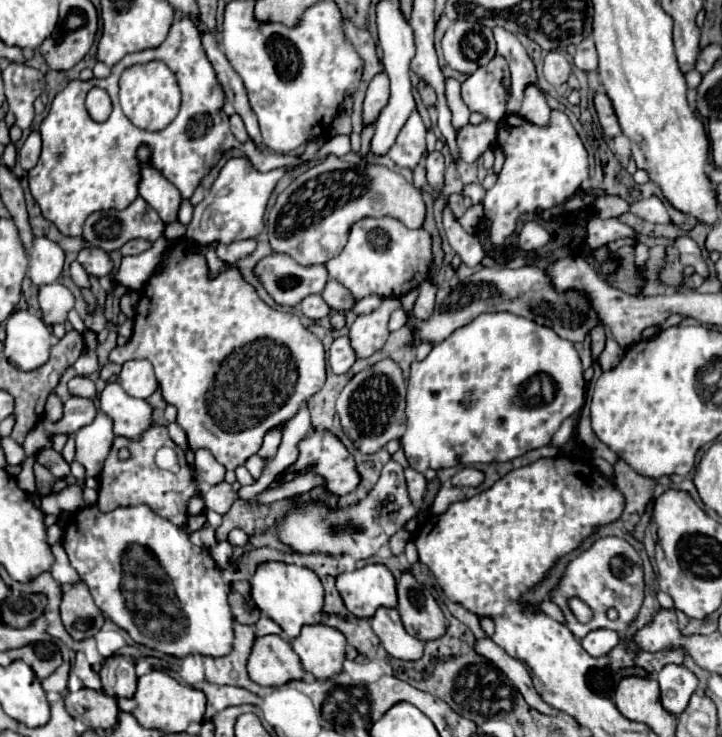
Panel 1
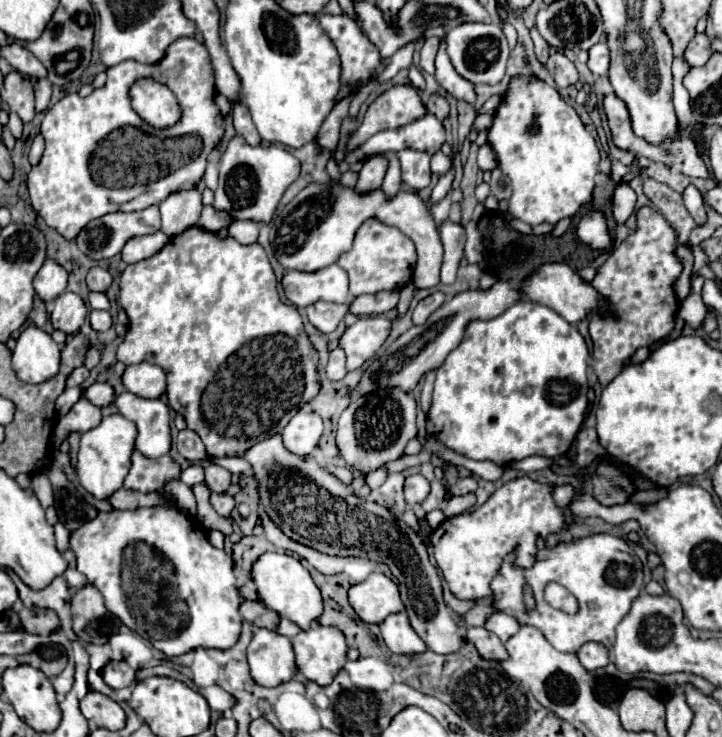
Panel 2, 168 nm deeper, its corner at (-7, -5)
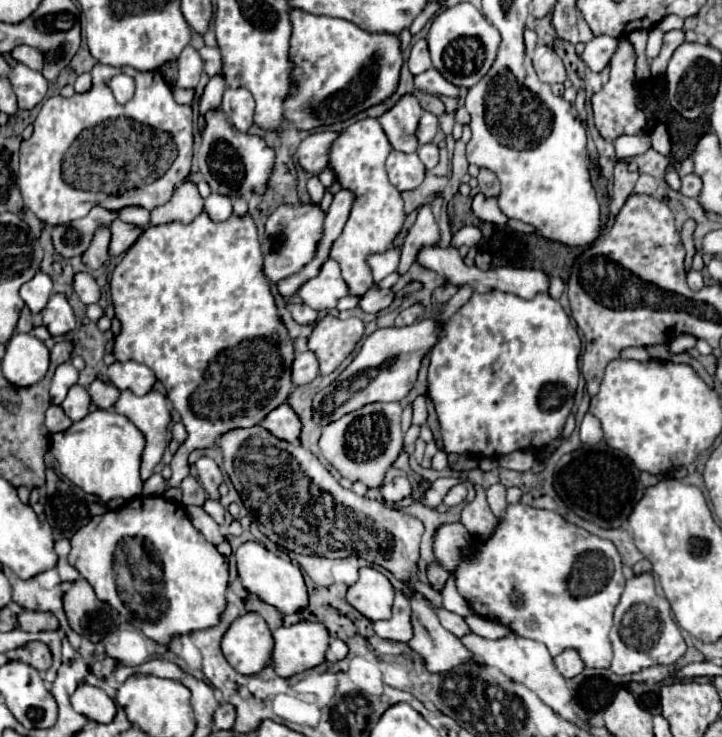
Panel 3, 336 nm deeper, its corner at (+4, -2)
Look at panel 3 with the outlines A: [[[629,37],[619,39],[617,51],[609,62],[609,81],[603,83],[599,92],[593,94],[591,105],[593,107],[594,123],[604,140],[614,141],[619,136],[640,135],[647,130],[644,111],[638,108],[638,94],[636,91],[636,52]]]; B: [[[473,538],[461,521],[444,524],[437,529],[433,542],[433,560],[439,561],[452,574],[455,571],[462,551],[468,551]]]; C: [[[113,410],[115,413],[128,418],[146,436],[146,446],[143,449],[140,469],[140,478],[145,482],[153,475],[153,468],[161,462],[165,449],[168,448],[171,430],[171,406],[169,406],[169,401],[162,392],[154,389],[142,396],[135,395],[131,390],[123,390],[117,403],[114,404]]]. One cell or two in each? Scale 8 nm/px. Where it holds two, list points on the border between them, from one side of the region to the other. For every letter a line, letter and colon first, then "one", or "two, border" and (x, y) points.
A: one
B: one
C: one

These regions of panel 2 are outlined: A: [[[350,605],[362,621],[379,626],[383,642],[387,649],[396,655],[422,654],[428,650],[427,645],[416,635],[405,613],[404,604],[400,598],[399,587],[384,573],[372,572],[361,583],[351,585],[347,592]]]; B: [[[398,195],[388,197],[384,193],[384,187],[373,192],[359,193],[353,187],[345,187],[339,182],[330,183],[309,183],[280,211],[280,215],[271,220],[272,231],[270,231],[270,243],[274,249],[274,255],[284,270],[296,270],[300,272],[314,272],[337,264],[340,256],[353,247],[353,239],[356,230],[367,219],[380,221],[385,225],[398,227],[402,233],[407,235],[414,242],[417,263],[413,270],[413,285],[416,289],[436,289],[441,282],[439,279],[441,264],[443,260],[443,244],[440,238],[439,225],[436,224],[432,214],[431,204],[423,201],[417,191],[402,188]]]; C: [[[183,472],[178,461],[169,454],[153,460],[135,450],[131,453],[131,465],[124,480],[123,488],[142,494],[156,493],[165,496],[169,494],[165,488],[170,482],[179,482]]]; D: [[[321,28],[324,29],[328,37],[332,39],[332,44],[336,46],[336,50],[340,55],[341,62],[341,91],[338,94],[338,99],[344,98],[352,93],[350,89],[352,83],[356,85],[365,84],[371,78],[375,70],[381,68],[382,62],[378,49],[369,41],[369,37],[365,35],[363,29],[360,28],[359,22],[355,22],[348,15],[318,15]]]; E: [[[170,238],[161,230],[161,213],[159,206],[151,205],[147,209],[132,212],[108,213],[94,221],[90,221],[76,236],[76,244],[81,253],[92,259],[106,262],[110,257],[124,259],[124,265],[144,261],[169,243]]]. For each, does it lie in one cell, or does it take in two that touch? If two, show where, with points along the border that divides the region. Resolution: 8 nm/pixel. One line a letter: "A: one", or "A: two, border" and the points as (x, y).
A: two, border (404, 611), (393, 612), (378, 625)
B: one
C: one
D: one
E: two, border (160, 230), (149, 234), (133, 236), (121, 248), (119, 257)

